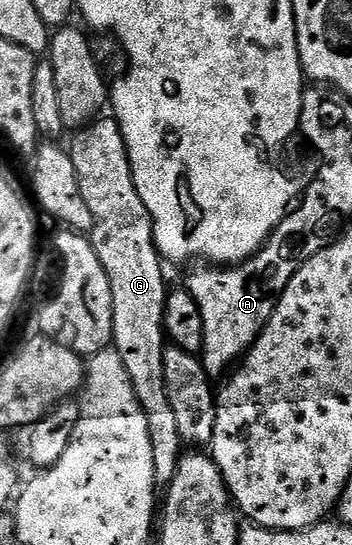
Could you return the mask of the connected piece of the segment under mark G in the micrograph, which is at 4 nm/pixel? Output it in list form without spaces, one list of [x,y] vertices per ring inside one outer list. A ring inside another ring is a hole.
[[[114,119],[100,120],[93,120],[73,136],[77,137],[72,141],[70,154],[82,198],[93,216],[90,240],[102,271],[106,271],[106,279],[110,279],[110,295],[114,299],[112,345],[122,355],[130,383],[134,383],[134,395],[138,395],[138,403],[146,415],[146,427],[150,427],[156,484],[166,487],[174,479],[182,456],[178,422],[170,408],[170,395],[166,395],[166,374],[162,368],[166,344],[164,304],[170,289],[164,286],[165,266],[156,249],[152,216],[146,211],[146,203],[142,203],[142,195],[138,195],[138,187],[134,187],[120,125]]]

